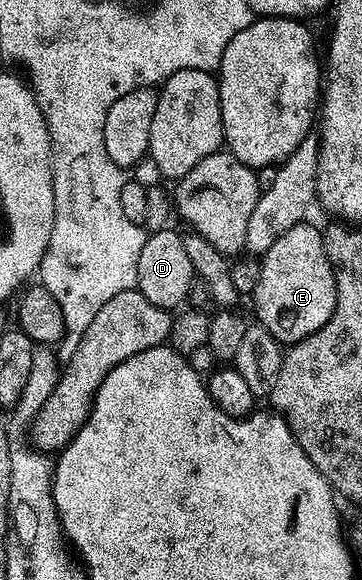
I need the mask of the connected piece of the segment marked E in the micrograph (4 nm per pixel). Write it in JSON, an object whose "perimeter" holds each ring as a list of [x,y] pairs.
{"perimeter":[[[310,222],[292,226],[288,234],[280,234],[276,242],[261,257],[260,282],[252,297],[257,323],[264,325],[283,346],[289,346],[316,334],[336,310],[336,278],[322,245],[322,232],[314,229]]]}

